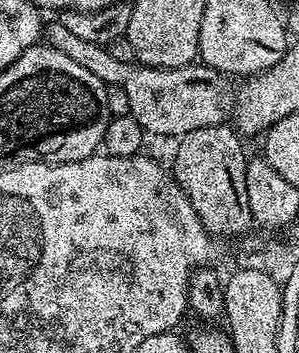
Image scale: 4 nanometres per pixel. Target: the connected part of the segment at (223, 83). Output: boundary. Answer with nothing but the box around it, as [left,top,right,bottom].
[44,21,229,137]

